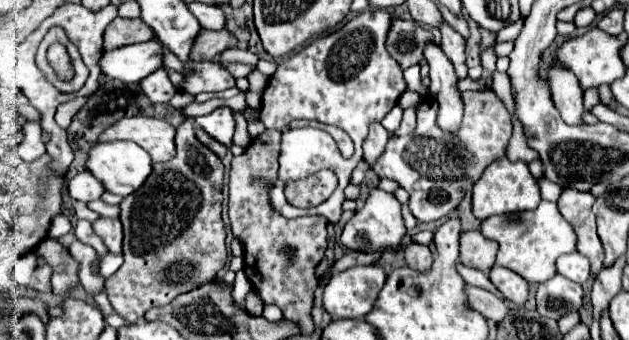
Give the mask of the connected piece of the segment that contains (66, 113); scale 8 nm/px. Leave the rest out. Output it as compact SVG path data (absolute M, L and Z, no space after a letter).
M74 99L74 101L70 101L70 103L64 103L64 105L60 105L58 107L58 111L55 114L55 121L62 127L62 129L66 129L68 125L70 125L70 119L72 119L72 115L82 107L82 103L84 103L86 99Z

